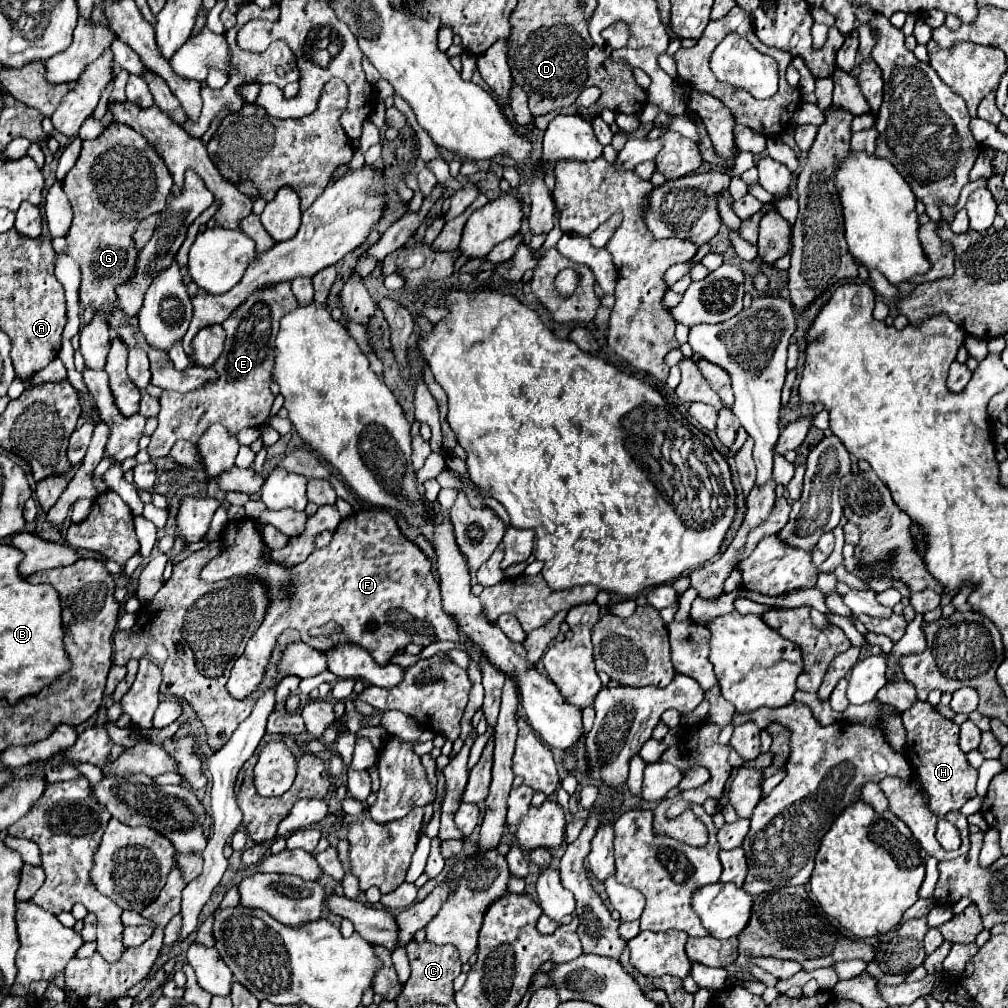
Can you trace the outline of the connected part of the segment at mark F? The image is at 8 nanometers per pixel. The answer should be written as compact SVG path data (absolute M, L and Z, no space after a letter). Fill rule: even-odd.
M362 509L354 515L350 515L348 519L342 519L338 529L334 531L330 545L314 551L306 561L298 563L296 567L280 567L276 561L272 561L270 549L262 541L256 521L250 517L230 521L220 537L224 543L224 551L216 559L206 563L206 567L200 571L200 579L206 583L216 583L222 579L248 575L248 577L256 577L256 581L260 581L268 591L268 611L266 611L264 623L256 629L256 633L252 635L252 639L246 645L246 651L234 663L230 679L226 683L228 693L236 699L248 699L258 689L258 685L262 683L262 677L266 673L268 661L272 657L272 651L276 647L276 639L286 629L300 631L302 641L322 653L330 651L340 641L360 645L380 665L388 665L390 657L408 643L426 647L436 641L454 641L454 643L462 641L462 631L460 631L456 619L442 609L440 583L432 575L430 559L400 533L394 517L382 509ZM330 619L342 625L342 633L330 635L330 637L312 633L312 629L324 625L324 621L330 621Z

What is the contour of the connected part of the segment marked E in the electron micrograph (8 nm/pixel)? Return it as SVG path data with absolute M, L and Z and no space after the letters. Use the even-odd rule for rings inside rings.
M280 283L254 293L236 311L232 311L232 315L222 323L226 329L224 351L212 365L212 369L218 373L216 383L204 383L204 387L188 393L164 391L160 395L158 427L152 433L150 445L146 449L152 461L166 457L180 439L198 447L200 435L204 435L204 431L214 423L224 425L230 435L236 435L244 427L262 427L274 403L268 381L272 379L272 367L276 359L274 341L278 323L284 315L288 315L288 311L294 311L296 307L298 301L292 295L290 283Z

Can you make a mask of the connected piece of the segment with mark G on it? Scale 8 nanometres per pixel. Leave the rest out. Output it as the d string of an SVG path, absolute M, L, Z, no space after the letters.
M112 121L102 135L92 141L84 141L82 153L76 165L68 171L62 181L62 189L68 195L68 201L74 211L72 227L68 229L66 251L78 263L82 271L80 281L80 303L82 307L92 307L94 313L108 303L116 303L116 283L124 283L124 279L132 279L132 271L136 271L136 245L132 243L132 235L140 221L152 213L160 213L166 207L166 199L174 187L172 175L168 173L164 161L158 157L154 147L130 127Z

